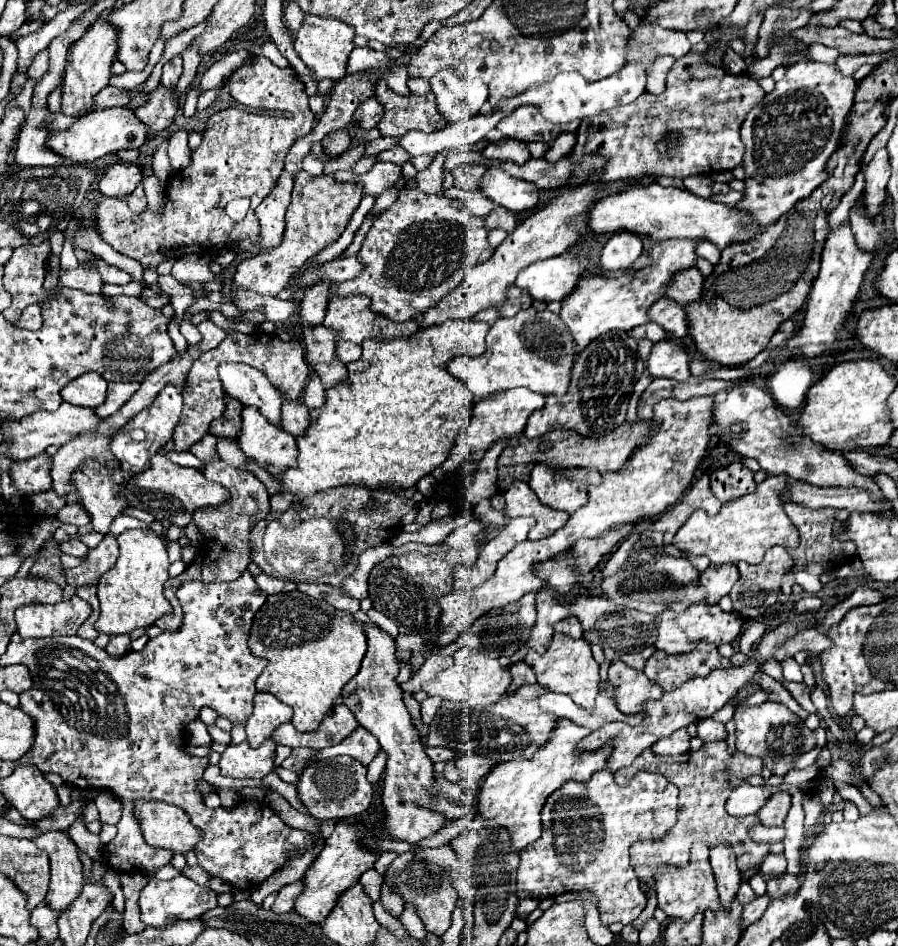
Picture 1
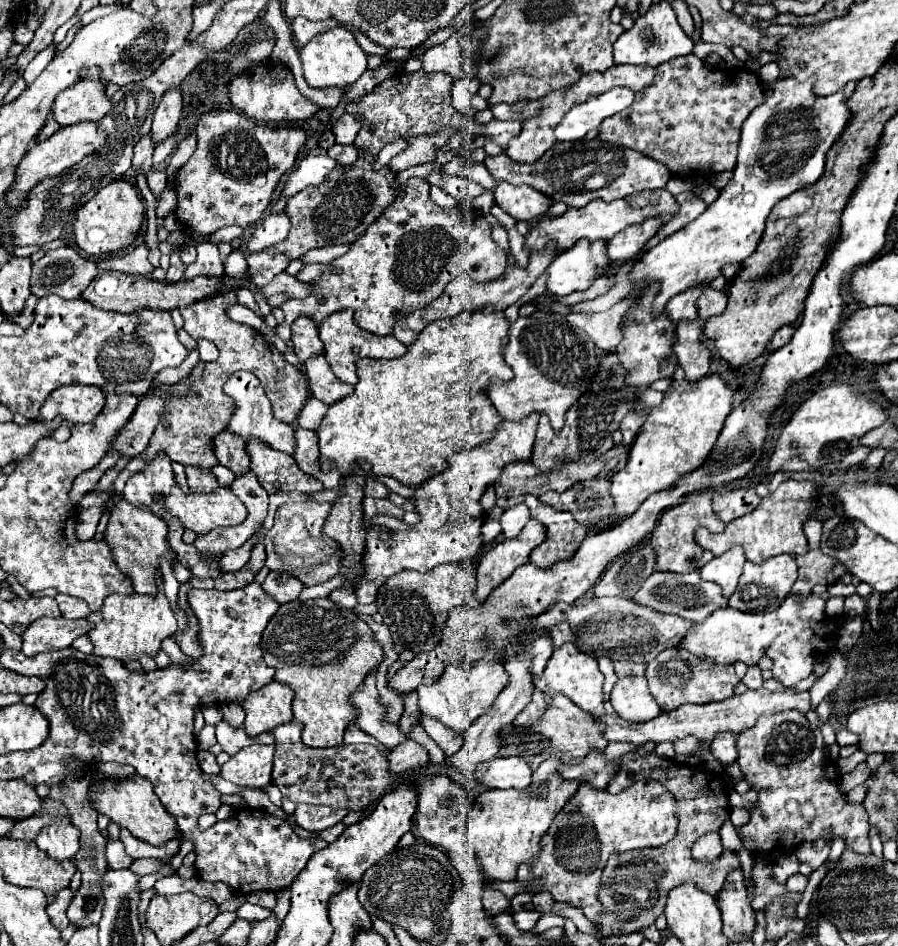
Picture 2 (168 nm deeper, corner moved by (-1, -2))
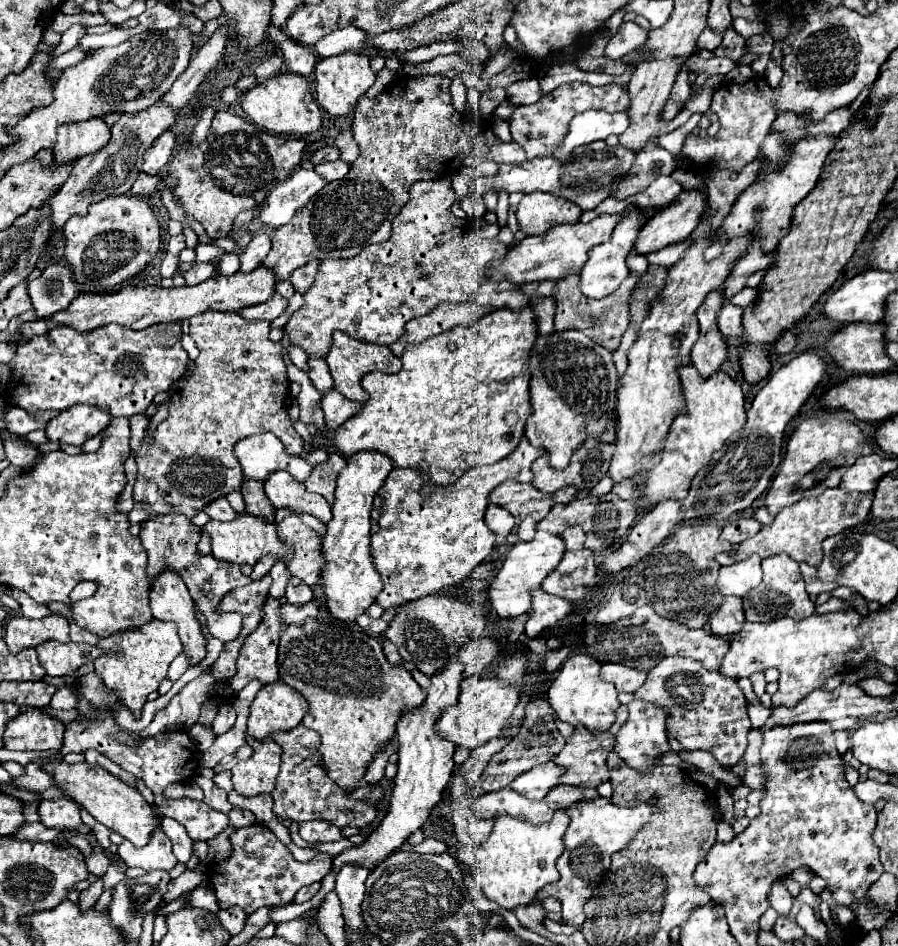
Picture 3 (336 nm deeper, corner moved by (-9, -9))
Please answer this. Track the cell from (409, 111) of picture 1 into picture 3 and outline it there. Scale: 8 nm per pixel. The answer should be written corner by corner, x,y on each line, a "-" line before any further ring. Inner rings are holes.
443,74
403,76
385,88
385,92
381,92
377,98
359,100
353,112
353,136
361,148
359,158
351,164
345,178
329,182
303,208
295,210
289,224
271,232
271,252
263,264
271,268
279,280
287,280
295,268
301,268
311,260
353,258
363,250
363,244
369,246
389,240
391,222
403,204
407,204
409,188
419,180
435,180
439,176
447,178
457,170
457,166
475,168
483,160
493,160
497,164
521,164
525,160
525,152
519,148
519,144
501,142
485,124
465,122
451,104
449,84
451,80

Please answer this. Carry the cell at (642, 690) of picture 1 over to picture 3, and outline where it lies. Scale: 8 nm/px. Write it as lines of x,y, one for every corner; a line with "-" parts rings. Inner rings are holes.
637,698
627,708
629,708
629,718
621,726
619,734
615,736
617,742
615,742
613,750
619,754
619,758
631,770
635,770
639,774
647,774
659,764
661,756
671,752
671,746
669,746
669,740
667,740
667,728
665,728
667,714
661,708
655,708
655,704
647,704
647,702
637,700

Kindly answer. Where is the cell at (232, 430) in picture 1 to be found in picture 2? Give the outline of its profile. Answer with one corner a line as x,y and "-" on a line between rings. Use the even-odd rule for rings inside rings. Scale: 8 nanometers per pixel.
225,429
213,439
213,445
217,461
221,465
229,467
235,475
249,471
249,457
245,451
245,439
241,435

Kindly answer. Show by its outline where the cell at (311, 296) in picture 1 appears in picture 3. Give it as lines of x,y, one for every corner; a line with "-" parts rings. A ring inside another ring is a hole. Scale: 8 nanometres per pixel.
311,356
309,358
309,372
307,372
307,376
311,378
311,382
313,382
313,386
317,388
319,394
327,394
333,388
333,380
331,380
331,374
329,374
325,358

